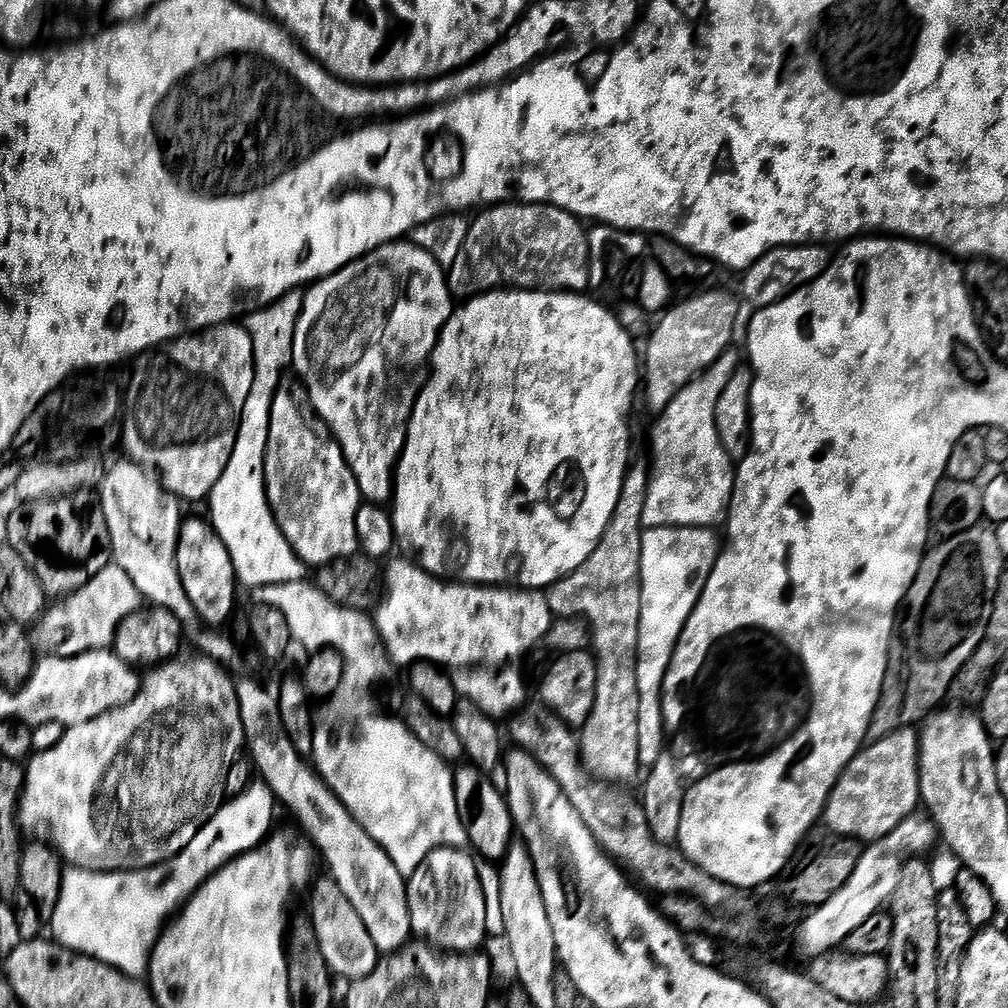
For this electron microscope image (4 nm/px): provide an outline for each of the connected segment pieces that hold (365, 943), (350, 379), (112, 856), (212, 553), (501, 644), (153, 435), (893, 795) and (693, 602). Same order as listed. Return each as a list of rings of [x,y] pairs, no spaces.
[[[330,876],[322,879],[319,877],[313,883],[311,892],[308,915],[312,919],[312,925],[315,926],[322,956],[328,968],[335,977],[342,976],[348,982],[368,977],[379,964],[380,953],[374,945],[374,940],[370,938],[369,930],[363,925],[358,910],[355,910],[346,894],[342,892],[342,888]]]
[[[393,242],[383,244],[381,248],[375,248],[373,252],[352,264],[346,265],[340,272],[333,276],[327,276],[324,280],[318,280],[304,292],[304,305],[302,314],[296,323],[294,330],[294,350],[292,351],[291,367],[296,368],[299,383],[303,384],[308,392],[308,400],[312,408],[326,422],[326,426],[332,431],[332,437],[340,443],[342,454],[354,474],[354,478],[360,487],[361,497],[365,501],[381,506],[387,505],[392,499],[392,481],[396,475],[396,464],[406,442],[408,423],[412,417],[412,411],[416,405],[416,398],[420,395],[422,381],[426,376],[426,369],[432,359],[432,351],[438,342],[441,330],[452,317],[454,311],[454,297],[448,288],[448,277],[445,269],[426,250],[411,242]]]
[[[207,658],[197,659],[188,660],[185,664],[165,662],[153,667],[143,677],[136,697],[126,702],[126,706],[111,708],[106,714],[90,722],[82,722],[78,726],[67,729],[64,737],[53,749],[35,753],[27,761],[24,773],[24,793],[20,795],[18,809],[21,829],[25,833],[33,832],[36,835],[33,837],[46,838],[47,843],[52,845],[56,855],[65,865],[81,868],[87,872],[137,872],[166,862],[182,850],[186,850],[186,846],[194,842],[194,834],[198,834],[198,830],[202,830],[202,826],[210,822],[212,813],[225,803],[224,783],[232,765],[241,759],[246,748],[236,680],[215,661]]]
[[[207,519],[183,521],[177,540],[177,566],[182,586],[199,619],[208,626],[226,623],[236,608],[238,581],[226,546]]]
[[[392,558],[387,561],[388,569],[383,569],[382,572],[382,588],[384,584],[384,601],[376,608],[374,613],[374,621],[376,632],[380,638],[385,652],[388,654],[393,665],[404,664],[403,666],[411,666],[421,662],[436,665],[437,668],[444,669],[448,676],[454,682],[456,687],[457,697],[469,700],[475,708],[482,711],[491,718],[499,718],[498,716],[511,717],[513,714],[525,707],[526,699],[524,700],[524,692],[526,692],[526,685],[521,673],[522,665],[525,656],[544,639],[544,635],[550,630],[553,622],[552,611],[548,605],[547,595],[540,590],[525,590],[515,586],[477,586],[474,584],[465,584],[463,582],[449,582],[441,580],[438,576],[432,576],[425,568],[421,568],[419,564],[413,562],[408,558],[400,558],[404,560],[396,560]]]
[[[229,322],[220,324],[216,328],[205,328],[202,332],[181,336],[179,340],[169,340],[155,351],[143,352],[142,355],[135,357],[132,366],[132,377],[129,378],[128,388],[126,384],[126,391],[123,393],[122,409],[122,429],[124,428],[124,448],[128,451],[127,459],[155,473],[160,483],[181,501],[207,501],[211,497],[218,478],[222,478],[222,470],[226,470],[226,462],[230,462],[230,454],[234,454],[234,442],[238,438],[242,410],[246,406],[246,398],[250,398],[250,386],[254,386],[254,342],[250,338],[247,327],[240,322]]]
[[[903,728],[869,743],[851,760],[830,794],[822,820],[829,832],[871,842],[890,834],[920,803],[920,737],[912,728]]]
[[[650,528],[642,538],[642,554],[640,555],[640,581],[642,582],[642,618],[638,626],[638,658],[636,673],[638,674],[638,758],[641,765],[651,766],[666,751],[664,735],[664,715],[662,714],[662,690],[666,670],[670,670],[670,658],[674,658],[674,650],[678,646],[678,638],[694,610],[698,606],[698,598],[702,598],[702,590],[710,578],[716,565],[716,559],[722,551],[721,541],[716,541],[712,528]]]

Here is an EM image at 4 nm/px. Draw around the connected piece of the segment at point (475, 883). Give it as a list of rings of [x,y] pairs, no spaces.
[[[458,848],[434,850],[407,881],[412,931],[423,943],[439,948],[444,954],[472,954],[483,940],[489,939],[480,869],[467,851]]]

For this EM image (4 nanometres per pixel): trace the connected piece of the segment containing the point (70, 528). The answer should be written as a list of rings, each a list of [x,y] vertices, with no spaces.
[[[61,498],[39,500],[33,504],[21,503],[16,506],[20,508],[14,509],[8,516],[6,543],[18,550],[49,598],[71,596],[73,592],[86,586],[86,582],[90,582],[92,577],[87,560],[98,555],[100,548],[109,547],[108,530],[102,515],[96,514],[92,524],[87,524],[83,510],[76,502],[72,498]]]

